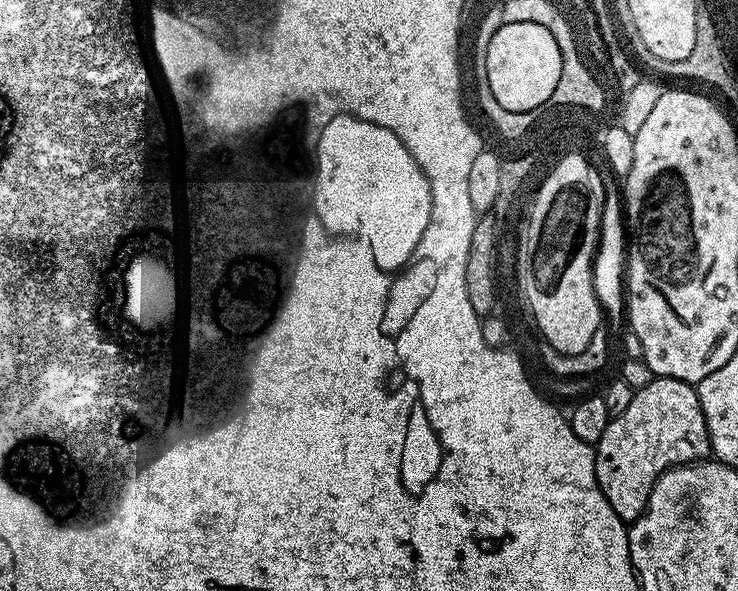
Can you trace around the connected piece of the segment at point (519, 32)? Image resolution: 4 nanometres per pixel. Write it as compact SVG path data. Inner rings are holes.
M517 22L511 27L503 27L496 30L490 38L488 52L482 56L482 63L485 66L486 78L489 80L490 90L498 104L505 107L512 113L529 113L534 108L532 99L536 92L551 93L552 88L559 82L559 75L562 74L562 54L558 52L557 43L551 32L544 26L538 26L533 22Z

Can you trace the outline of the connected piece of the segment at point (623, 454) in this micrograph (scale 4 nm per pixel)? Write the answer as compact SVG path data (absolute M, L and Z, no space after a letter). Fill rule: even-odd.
M654 378L650 382L650 386L642 386L635 389L631 393L632 401L621 410L620 413L613 415L609 419L606 430L602 434L602 438L597 440L594 447L596 450L596 476L604 476L604 466L646 466L646 464L660 464L664 458L648 458L646 450L650 448L660 448L664 446L674 446L672 450L668 450L670 454L696 454L698 450L698 442L709 442L708 427L706 426L706 418L702 414L702 406L700 399L696 393L695 387L688 384L685 380L670 380L667 378ZM634 424L644 430L644 432L634 432Z

